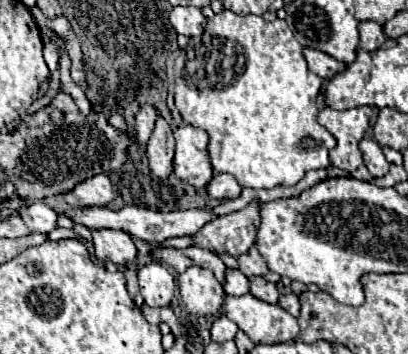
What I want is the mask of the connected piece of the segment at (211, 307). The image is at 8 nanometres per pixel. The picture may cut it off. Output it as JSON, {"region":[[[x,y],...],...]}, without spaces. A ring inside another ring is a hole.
{"region":[[[191,266],[179,274],[177,282],[187,312],[197,316],[213,316],[219,312],[225,300],[225,292],[213,272]]]}

